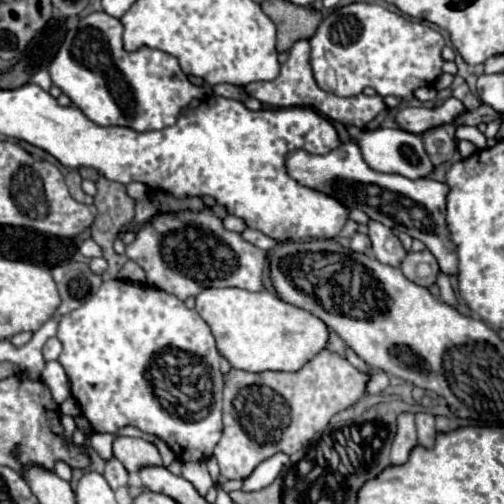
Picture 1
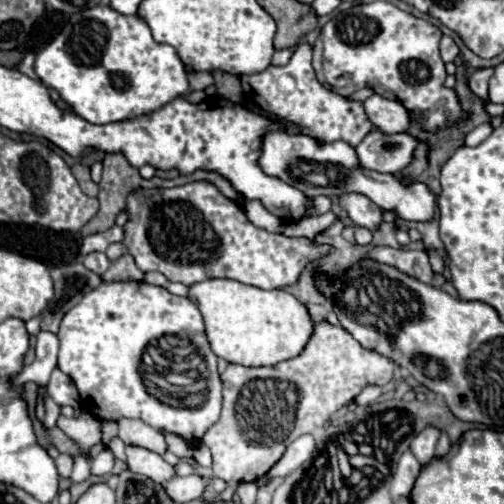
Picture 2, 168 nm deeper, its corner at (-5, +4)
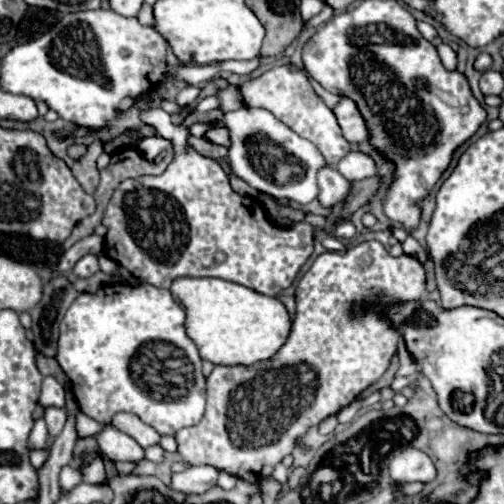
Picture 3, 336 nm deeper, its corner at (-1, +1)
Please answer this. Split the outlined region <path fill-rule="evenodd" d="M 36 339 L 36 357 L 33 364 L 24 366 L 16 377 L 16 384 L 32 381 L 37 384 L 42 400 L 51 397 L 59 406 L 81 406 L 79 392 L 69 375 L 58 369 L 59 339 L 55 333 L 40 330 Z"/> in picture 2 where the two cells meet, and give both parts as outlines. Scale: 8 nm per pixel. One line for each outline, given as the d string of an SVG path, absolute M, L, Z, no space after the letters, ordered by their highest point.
M40 330L36 339L36 357L33 364L24 366L21 373L16 377L16 384L25 384L32 381L37 384L39 395L46 400L46 386L50 381L50 375L58 368L59 339L55 333Z
M55 368L51 372L50 381L46 386L46 393L59 406L71 406L75 410L81 406L79 392L69 375L62 369Z

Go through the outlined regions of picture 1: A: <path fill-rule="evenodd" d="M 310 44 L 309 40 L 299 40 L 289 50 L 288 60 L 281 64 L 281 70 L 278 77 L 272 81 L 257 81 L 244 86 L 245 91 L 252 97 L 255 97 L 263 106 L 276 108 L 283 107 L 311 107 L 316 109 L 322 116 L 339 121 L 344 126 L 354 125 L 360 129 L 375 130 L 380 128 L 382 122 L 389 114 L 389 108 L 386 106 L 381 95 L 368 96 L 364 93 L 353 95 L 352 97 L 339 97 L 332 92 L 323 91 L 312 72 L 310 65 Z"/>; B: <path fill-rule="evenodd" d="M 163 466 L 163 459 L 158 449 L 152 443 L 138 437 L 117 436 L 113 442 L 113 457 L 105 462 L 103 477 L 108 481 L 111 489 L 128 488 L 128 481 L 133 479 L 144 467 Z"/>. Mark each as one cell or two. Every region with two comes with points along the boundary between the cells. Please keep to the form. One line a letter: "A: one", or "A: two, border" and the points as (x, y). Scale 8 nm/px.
A: one
B: two, border (113, 455), (123, 466), (133, 475)

